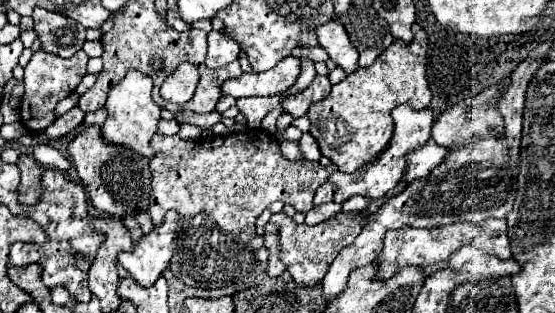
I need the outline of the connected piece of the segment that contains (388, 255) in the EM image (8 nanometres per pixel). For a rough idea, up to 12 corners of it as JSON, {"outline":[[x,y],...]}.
{"outline":[[505,220],[385,234],[377,278],[473,244],[511,258]]}

